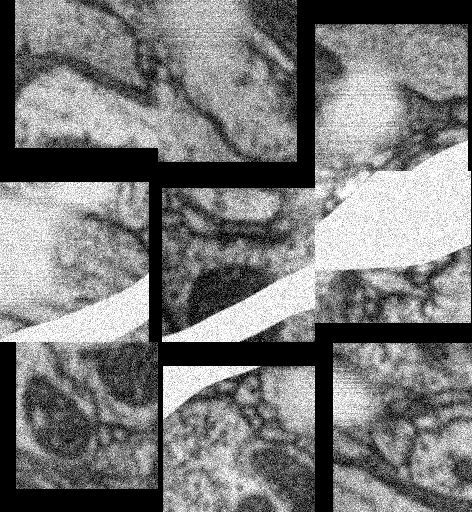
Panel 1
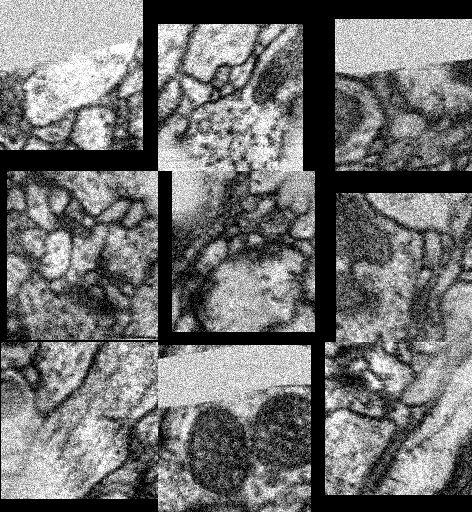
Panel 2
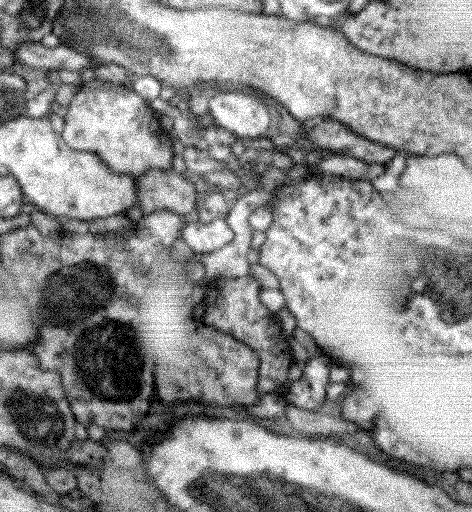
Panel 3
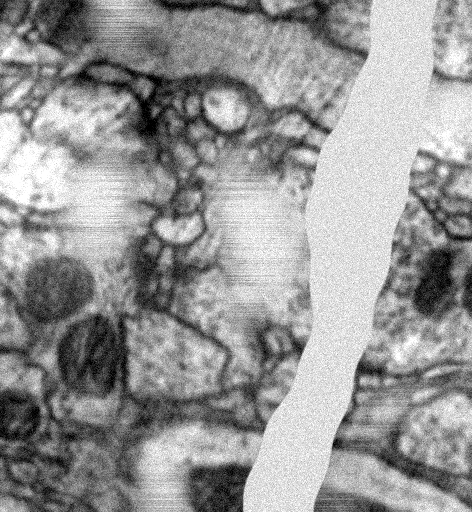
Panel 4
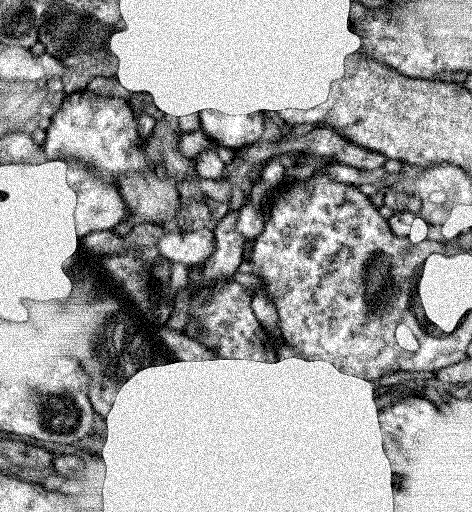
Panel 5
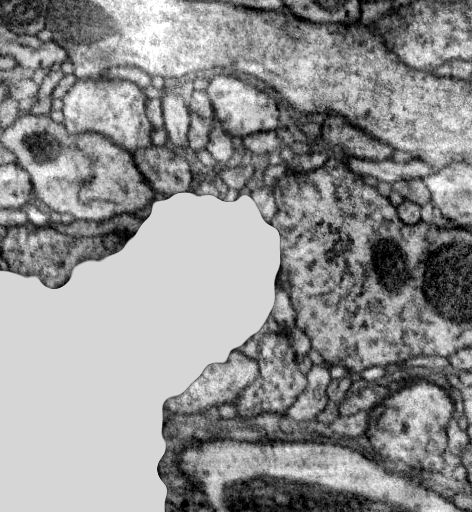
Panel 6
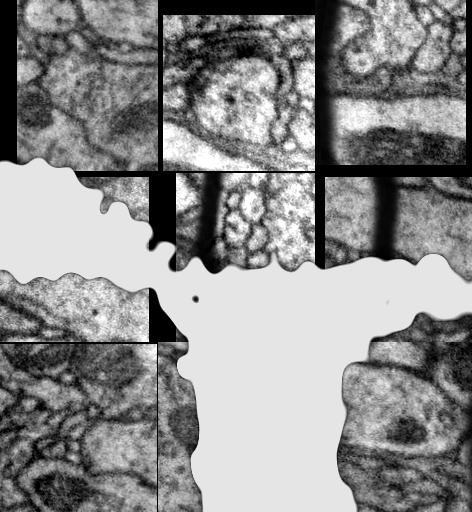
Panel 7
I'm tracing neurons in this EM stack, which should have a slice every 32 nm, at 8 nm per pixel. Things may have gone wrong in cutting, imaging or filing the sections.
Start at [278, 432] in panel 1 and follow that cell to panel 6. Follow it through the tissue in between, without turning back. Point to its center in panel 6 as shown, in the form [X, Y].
[410, 213]

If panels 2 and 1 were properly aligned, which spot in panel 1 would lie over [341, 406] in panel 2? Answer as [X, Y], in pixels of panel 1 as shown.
[136, 36]

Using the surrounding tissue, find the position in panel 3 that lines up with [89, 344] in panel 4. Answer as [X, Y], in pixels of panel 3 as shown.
[109, 349]

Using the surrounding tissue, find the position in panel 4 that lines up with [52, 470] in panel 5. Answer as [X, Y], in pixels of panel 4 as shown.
[5, 474]

